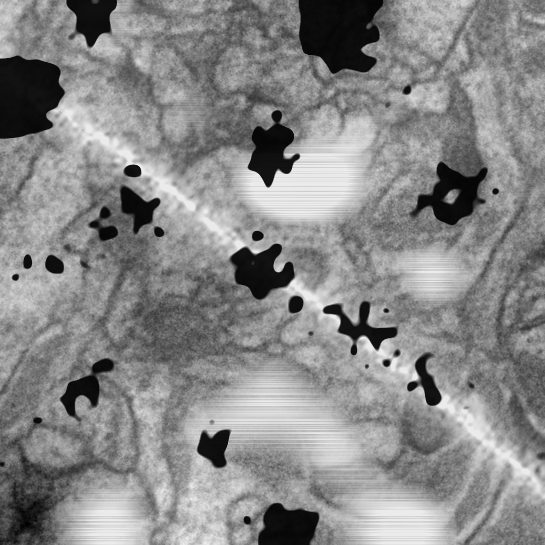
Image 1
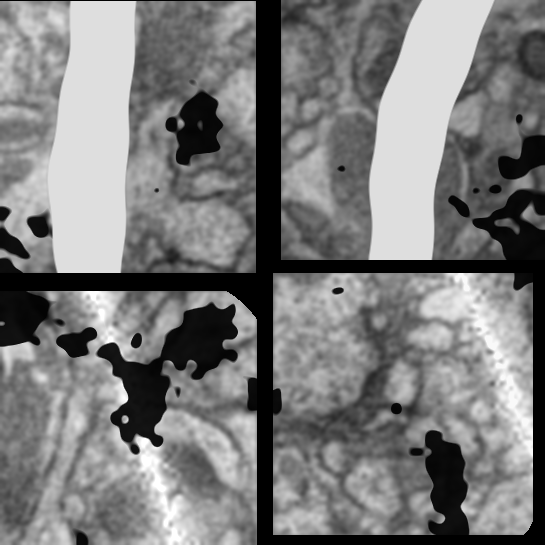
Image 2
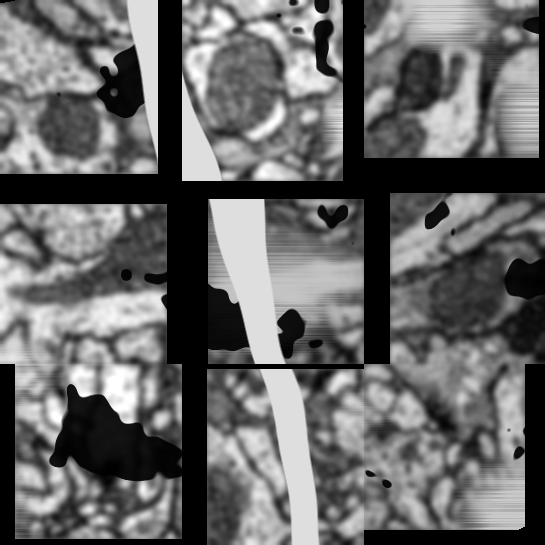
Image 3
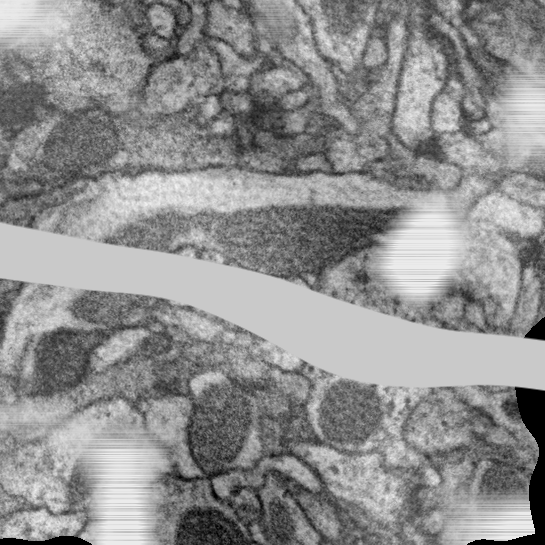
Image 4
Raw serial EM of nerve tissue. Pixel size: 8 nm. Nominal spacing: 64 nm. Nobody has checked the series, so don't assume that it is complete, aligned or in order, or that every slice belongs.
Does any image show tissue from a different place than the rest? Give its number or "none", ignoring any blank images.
none

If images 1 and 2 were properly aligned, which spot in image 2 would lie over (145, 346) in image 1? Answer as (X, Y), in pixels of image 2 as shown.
(142, 68)

